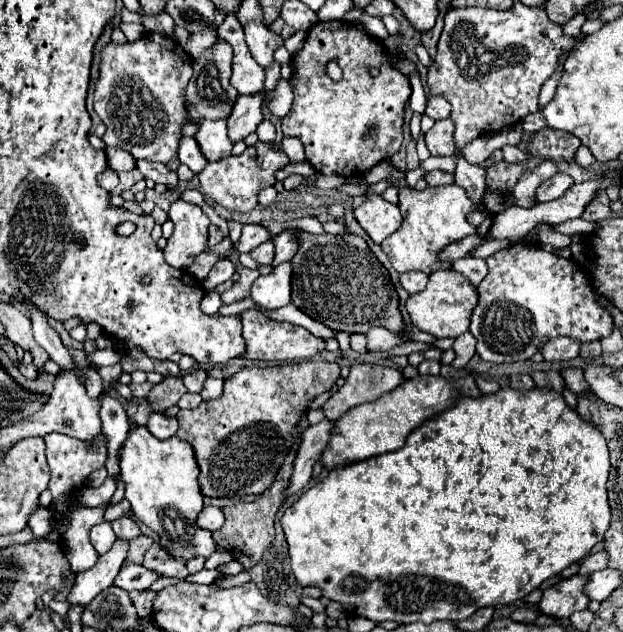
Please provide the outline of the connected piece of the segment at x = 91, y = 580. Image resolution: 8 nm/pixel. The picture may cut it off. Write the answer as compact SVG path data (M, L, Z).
M117 538L113 548L105 556L99 556L99 560L95 562L93 568L79 572L75 576L75 584L73 584L73 590L69 592L67 600L71 604L87 606L101 590L109 588L113 578L117 576L121 564L127 558L127 550L129 550L129 540Z

